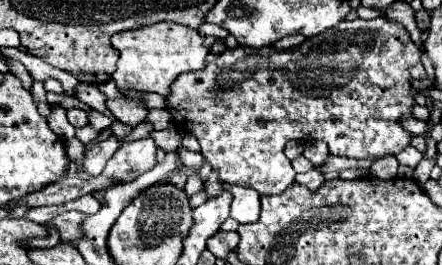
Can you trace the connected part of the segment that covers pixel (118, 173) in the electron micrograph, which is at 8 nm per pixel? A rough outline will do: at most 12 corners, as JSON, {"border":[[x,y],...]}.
{"border":[[151,138],[125,142],[103,174],[131,182],[157,164]]}

